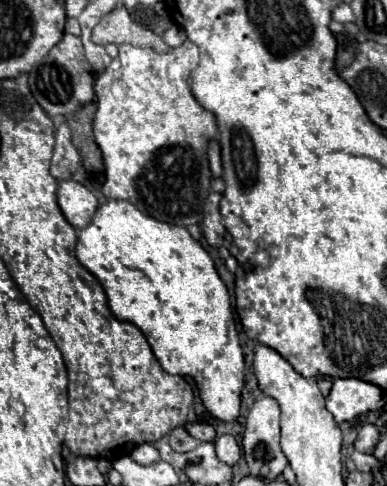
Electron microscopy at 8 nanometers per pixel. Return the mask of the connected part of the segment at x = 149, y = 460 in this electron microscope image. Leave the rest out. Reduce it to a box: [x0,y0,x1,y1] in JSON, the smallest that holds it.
[130,444,160,466]

